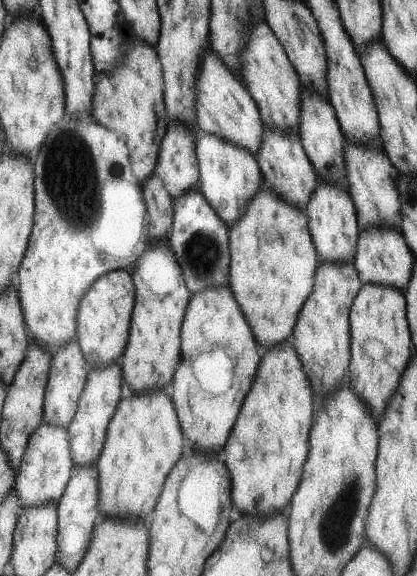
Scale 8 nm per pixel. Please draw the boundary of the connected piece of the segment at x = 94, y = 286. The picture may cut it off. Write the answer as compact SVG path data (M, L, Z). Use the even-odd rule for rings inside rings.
M127 270L107 271L91 283L79 300L76 315L77 343L87 371L115 363L122 357L127 343L131 310L134 304L133 283Z

